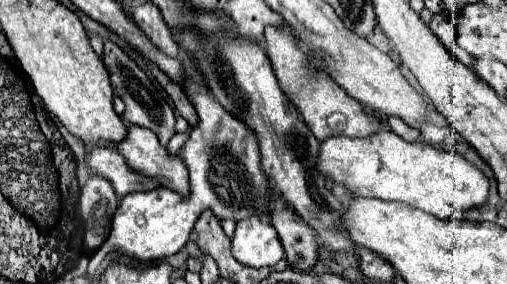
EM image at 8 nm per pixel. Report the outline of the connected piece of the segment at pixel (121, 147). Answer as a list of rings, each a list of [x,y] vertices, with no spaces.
[[[128,124],[126,138],[112,144],[130,168],[138,174],[160,180],[164,186],[188,196],[188,170],[186,166],[158,142],[152,130]]]

